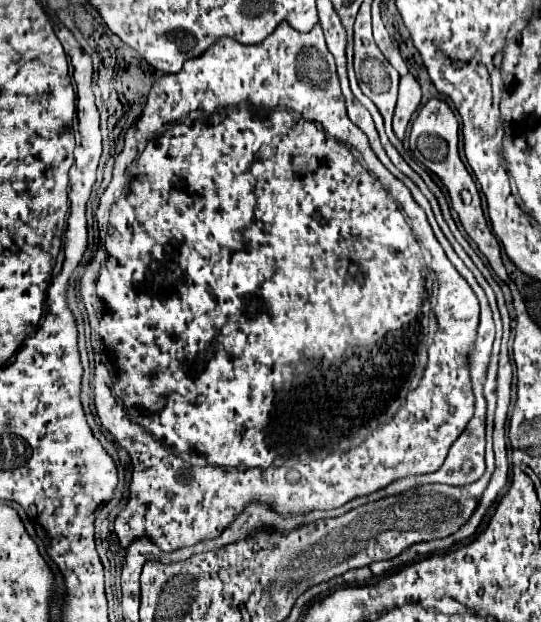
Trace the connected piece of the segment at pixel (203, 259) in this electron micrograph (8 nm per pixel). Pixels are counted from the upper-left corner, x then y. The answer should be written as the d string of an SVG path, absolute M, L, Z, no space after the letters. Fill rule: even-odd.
M282 21L282 25L278 25L278 29L274 29L274 33L270 33L270 37L266 37L266 41L258 45L242 45L230 37L228 39L220 37L202 57L186 61L180 73L162 75L152 85L150 95L146 99L146 107L140 119L128 129L124 141L126 141L124 153L134 153L136 157L124 171L126 183L122 193L112 189L116 189L114 185L122 181L120 179L122 173L118 169L120 161L126 159L116 159L114 177L104 195L100 197L100 205L96 209L100 249L96 249L94 257L90 259L90 265L86 265L86 273L78 283L80 299L86 307L95 338L99 327L97 307L104 305L100 313L98 333L106 343L108 363L105 365L100 360L95 361L93 386L97 415L100 417L102 427L108 429L120 443L120 447L128 451L134 467L130 483L130 499L116 517L114 527L120 547L126 549L134 539L148 537L156 547L170 553L218 537L218 533L222 533L222 529L226 529L226 525L230 525L252 501L264 503L270 509L276 509L276 513L282 513L286 517L306 515L316 509L326 511L342 507L350 499L370 495L402 477L438 471L448 455L450 445L460 437L470 417L474 415L474 393L468 359L478 333L480 305L472 287L454 269L454 265L450 265L444 249L438 245L426 221L424 211L412 199L408 187L400 179L396 179L384 165L382 169L370 169L362 153L354 149L354 145L368 145L368 141L366 135L346 115L334 57L328 53L322 27L316 25L308 33L298 33L286 21ZM426 276L435 276L439 284L434 308L438 319L438 331L434 343L428 347L428 365L424 369L424 375L422 373L418 375L410 373L414 369L408 367L410 365L408 337L428 335L426 325L422 325ZM376 383L386 383L388 391L396 389L398 393L394 393L394 397L386 397L386 401L380 403ZM282 413L286 413L286 453L282 451L280 445L280 427L278 427Z

